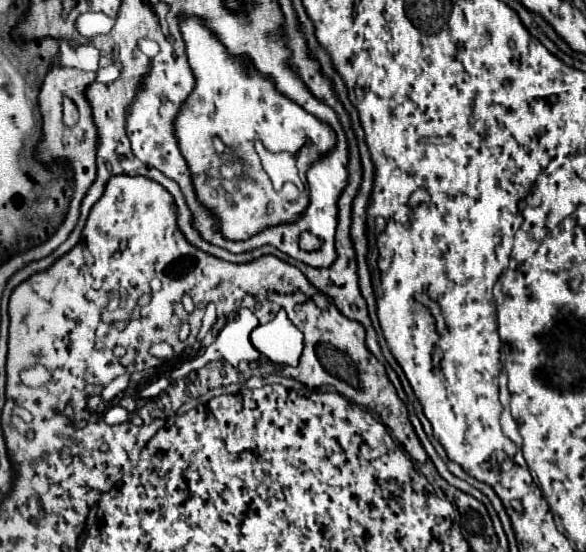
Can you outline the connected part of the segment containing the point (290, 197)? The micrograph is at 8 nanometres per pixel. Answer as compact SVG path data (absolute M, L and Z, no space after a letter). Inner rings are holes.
M183 16L179 26L189 66L195 76L195 88L175 116L173 128L181 154L191 170L197 200L213 210L213 218L217 218L221 234L229 240L245 240L269 226L297 222L309 206L307 192L299 192L295 186L285 186L275 192L269 176L261 174L261 162L253 142L261 138L265 130L269 130L269 134L273 134L273 130L285 130L285 134L297 134L297 138L301 138L301 146L309 140L319 144L319 154L325 156L333 150L337 134L333 134L333 128L327 122L313 118L313 114L285 98L285 94L281 94L249 60L243 56L231 56L201 18ZM213 136L219 136L227 146L233 146L235 152L239 152L239 158L233 158L231 154L215 154L215 150L211 150ZM269 204L273 212L265 214Z

